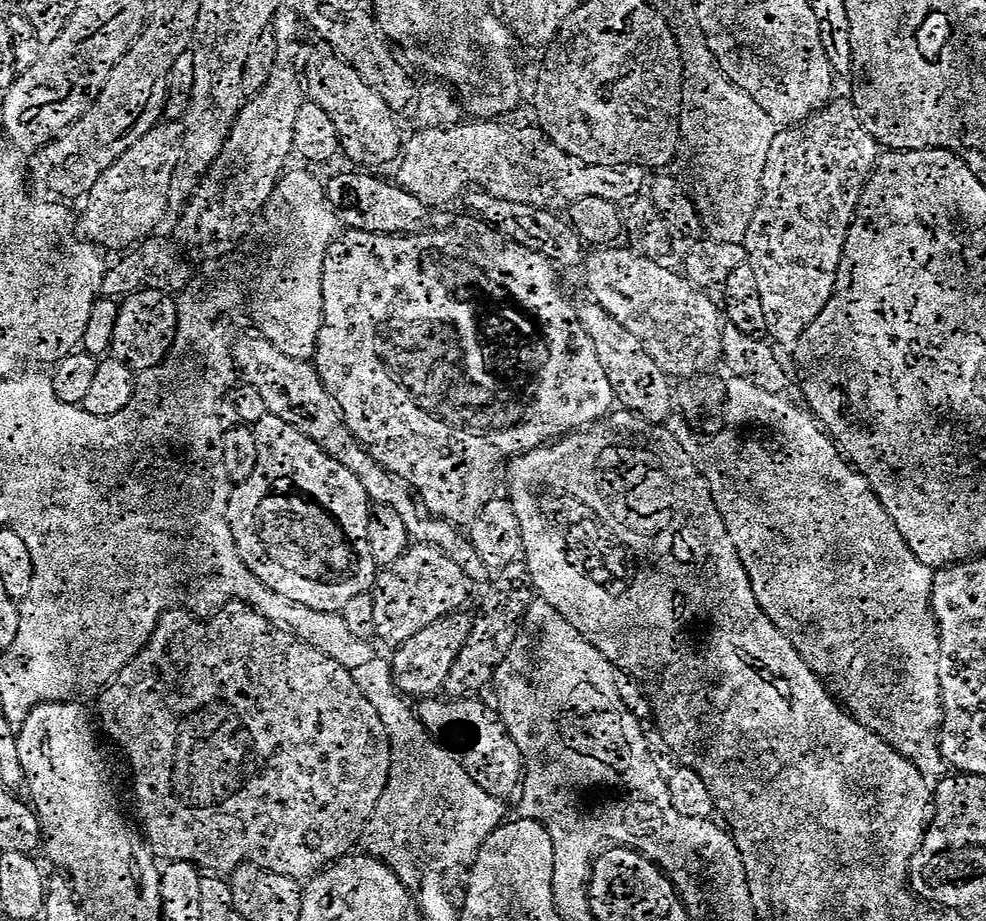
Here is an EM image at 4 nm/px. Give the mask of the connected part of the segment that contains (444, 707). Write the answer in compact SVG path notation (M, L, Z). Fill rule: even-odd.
M424 698L419 701L420 708L418 704L418 715L430 735L437 738L449 736L453 740L451 743L454 745L454 751L460 761L460 765L466 770L466 774L470 774L474 778L474 782L483 784L490 794L501 798L508 798L508 795L512 792L512 788L514 792L514 790L521 787L524 779L524 759L514 742L514 738L510 738L506 726L501 722L499 711L493 710L491 707L488 709L482 701L483 699L480 698L473 698L471 700Z

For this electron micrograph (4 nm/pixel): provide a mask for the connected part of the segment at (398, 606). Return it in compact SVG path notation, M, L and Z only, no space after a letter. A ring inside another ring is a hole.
M413 543L398 562L383 569L376 577L371 597L375 639L385 640L391 646L405 644L431 624L441 623L445 619L443 616L456 614L451 612L458 611L467 602L468 587L470 581L458 562L450 562L450 558L433 544Z

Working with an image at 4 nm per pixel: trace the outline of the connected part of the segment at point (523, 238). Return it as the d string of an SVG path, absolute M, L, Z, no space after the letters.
M479 190L465 192L462 200L463 203L468 203L467 211L471 215L491 224L509 240L542 254L561 269L576 268L579 264L581 267L585 263L586 245L571 223L565 217L564 220L560 217L563 215L538 206L526 206L522 202L506 202L502 198L494 198L494 194Z

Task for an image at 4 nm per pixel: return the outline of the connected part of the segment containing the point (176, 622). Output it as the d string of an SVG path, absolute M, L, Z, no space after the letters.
M229 600L223 608L215 609L209 615L212 617L208 621L195 620L191 615L195 616L191 611L185 610L180 606L163 612L159 622L156 624L154 634L148 639L147 646L117 674L112 683L103 689L98 696L98 699L100 699L99 727L102 729L102 732L102 727L104 727L105 734L128 755L128 760L132 763L132 776L136 779L136 804L140 807L140 820L144 823L142 835L148 847L151 848L153 856L164 862L181 860L182 862L190 862L201 870L209 868L212 872L225 872L225 874L235 872L241 864L254 864L258 868L265 868L268 872L273 872L274 874L282 874L291 880L307 882L312 877L320 875L329 864L343 860L345 856L349 855L355 849L352 848L355 844L357 847L361 843L366 826L370 822L370 814L374 814L374 810L378 806L378 798L382 798L382 790L386 790L386 782L390 774L392 751L390 750L390 738L386 734L386 726L382 726L382 718L378 718L378 710L374 710L374 706L370 706L370 698L366 698L366 694L362 694L362 690L358 690L358 686L354 682L354 678L350 672L346 671L342 666L338 666L338 662L334 662L334 658L330 658L322 650L310 646L305 640L289 632L287 628L277 628L275 624L270 623L251 604L245 604L243 600Z

